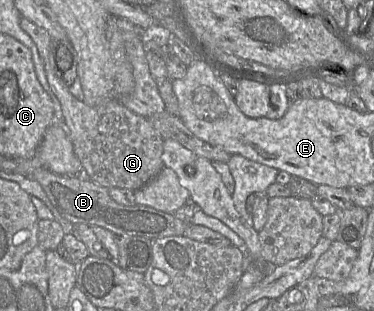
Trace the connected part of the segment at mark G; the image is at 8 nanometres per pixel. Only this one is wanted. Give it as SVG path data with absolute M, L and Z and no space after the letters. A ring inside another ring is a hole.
M25 17L20 18L20 26L38 49L48 83L61 104L61 122L68 131L74 153L82 164L85 176L107 189L125 188L132 191L154 179L164 168L161 159L164 139L150 121L126 108L119 99L104 99L94 106L89 106L75 98L50 65L52 38L49 33Z

